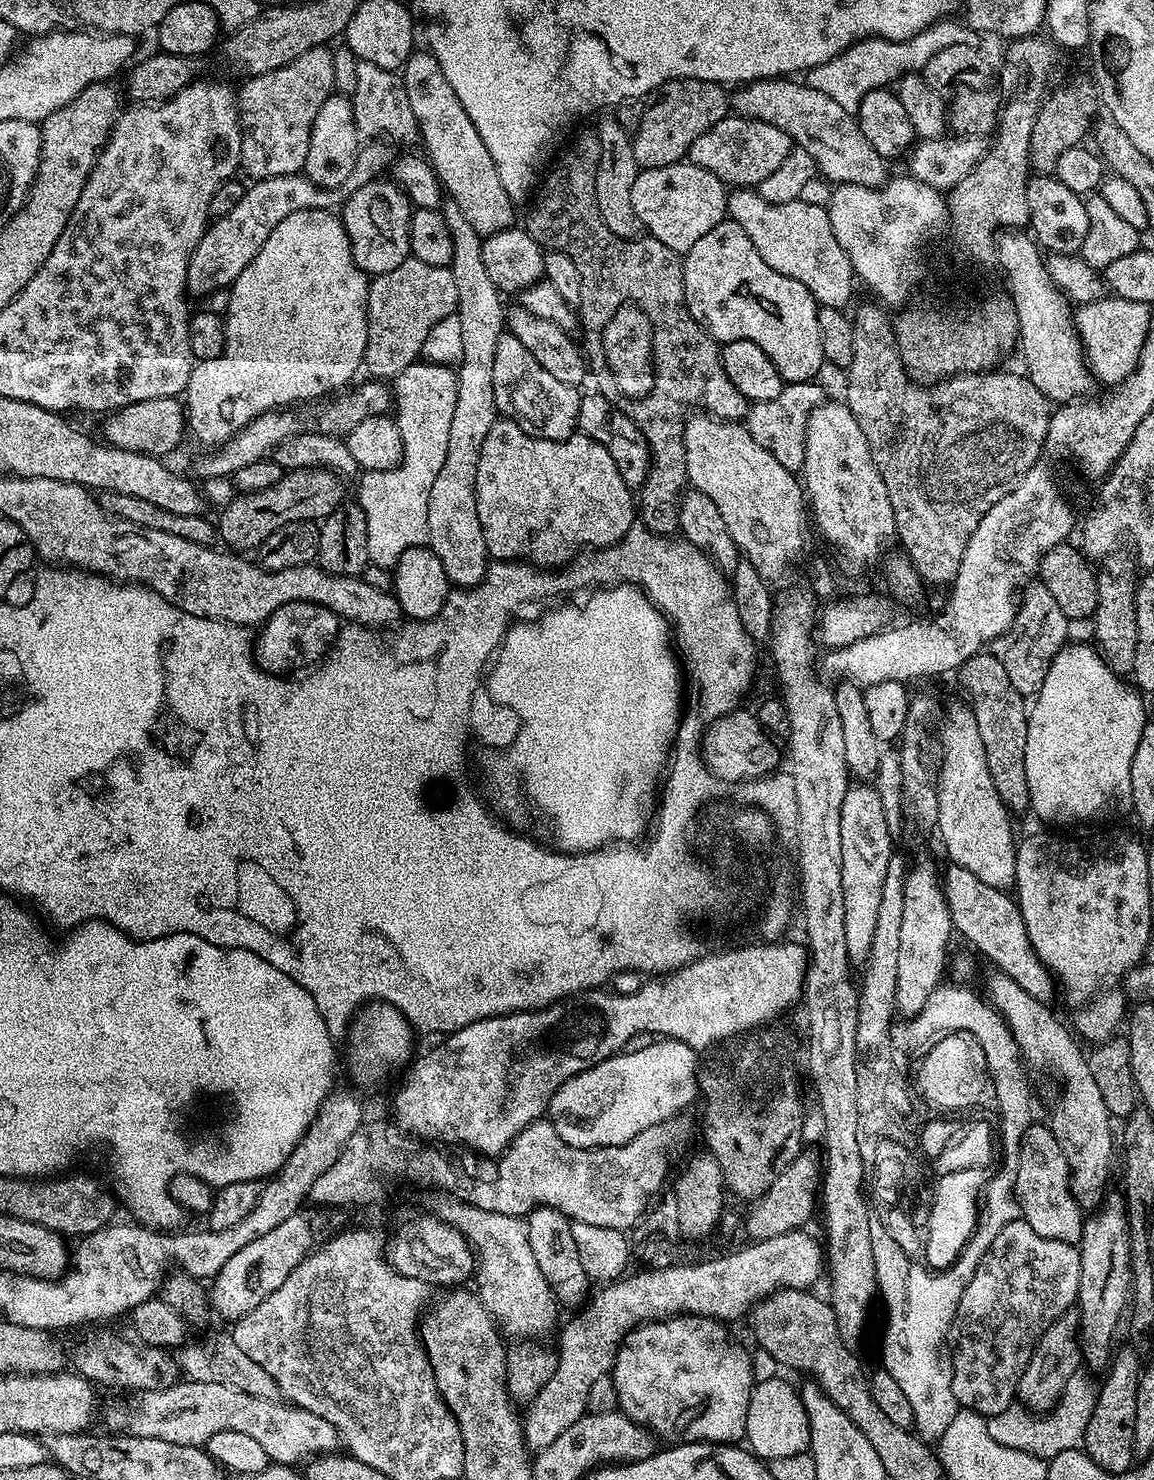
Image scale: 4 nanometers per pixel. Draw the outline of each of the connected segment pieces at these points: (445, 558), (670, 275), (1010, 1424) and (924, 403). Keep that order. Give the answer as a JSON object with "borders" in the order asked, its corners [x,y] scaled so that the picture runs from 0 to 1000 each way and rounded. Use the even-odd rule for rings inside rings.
{"borders":[[[[391,136],[384,139],[385,149],[390,155],[390,164],[393,164],[393,174],[391,177],[393,193],[397,195],[395,211],[400,216],[400,239],[395,252],[395,271],[393,283],[390,285],[390,299],[383,318],[373,329],[370,345],[370,370],[383,380],[389,395],[395,397],[409,397],[419,391],[425,376],[421,372],[421,364],[418,364],[418,353],[414,353],[414,309],[425,288],[432,283],[428,272],[428,236],[432,236],[432,228],[438,224],[438,205],[433,203],[435,197],[430,195],[421,184],[419,176],[419,162],[404,150],[400,142]]],[[[510,88],[510,89],[501,90],[493,96],[492,101],[487,103],[484,103],[485,109],[484,109],[484,105],[481,110],[474,114],[475,120],[472,122],[471,120],[467,122],[463,130],[463,134],[457,139],[458,141],[456,155],[465,164],[472,168],[492,172],[501,181],[501,184],[503,186],[501,222],[503,225],[506,224],[504,237],[512,256],[516,256],[516,264],[520,265],[522,269],[525,269],[525,272],[529,272],[531,276],[542,279],[551,286],[551,290],[555,292],[560,291],[558,299],[562,301],[565,316],[562,317],[558,329],[553,332],[554,351],[559,357],[569,359],[571,362],[581,363],[588,355],[588,339],[596,327],[594,307],[593,306],[593,285],[598,277],[609,277],[613,280],[620,281],[625,285],[641,285],[646,283],[650,273],[643,266],[640,266],[636,258],[629,255],[629,250],[626,247],[624,241],[625,233],[618,230],[609,219],[596,211],[594,193],[593,193],[593,177],[590,171],[581,169],[581,166],[570,164],[566,159],[561,158],[550,162],[536,162],[525,153],[525,150],[522,150],[522,145],[518,145],[518,134],[516,133],[516,118],[520,106],[520,97],[516,89]],[[542,205],[552,205],[565,218],[565,245],[568,250],[568,255],[563,272],[545,270],[544,268],[540,268],[532,258],[532,253],[525,245],[525,236],[522,234],[522,226],[525,223],[525,218],[529,218],[529,215],[532,215],[532,212]]],[[[935,926],[927,931],[919,945],[911,953],[910,955],[894,956],[890,952],[884,950],[873,951],[868,955],[861,956],[855,959],[855,968],[867,976],[875,977],[877,979],[886,979],[896,982],[901,986],[912,986],[923,980],[938,979],[940,969],[945,964],[947,953],[950,951],[950,935],[943,931],[944,928]]],[[[762,205],[759,205],[749,205],[743,209],[743,211],[740,211],[740,213],[738,214],[738,220],[740,220],[740,245],[737,245],[737,247],[733,249],[733,254],[735,254],[735,268],[733,268],[733,272],[735,276],[740,280],[740,282],[744,282],[744,288],[747,288],[747,293],[750,293],[750,299],[754,301],[754,307],[757,309],[757,315],[761,318],[761,320],[764,322],[764,326],[769,332],[769,336],[771,338],[771,342],[775,346],[775,353],[776,353],[776,362],[778,363],[778,366],[780,365],[781,369],[783,370],[781,370],[782,375],[786,376],[798,391],[804,391],[804,389],[821,389],[821,391],[827,391],[830,388],[830,382],[834,380],[834,374],[837,374],[837,366],[841,366],[841,361],[844,361],[844,358],[847,358],[847,353],[851,353],[851,350],[854,350],[854,347],[858,345],[858,342],[861,342],[861,339],[872,336],[872,334],[875,334],[878,330],[881,329],[881,328],[886,325],[884,324],[893,318],[894,313],[900,309],[901,303],[903,305],[903,301],[908,297],[910,271],[907,268],[903,266],[903,264],[899,264],[899,261],[896,261],[896,258],[891,257],[890,253],[885,253],[883,251],[880,252],[867,251],[867,250],[856,250],[852,253],[848,251],[836,251],[830,254],[822,254],[821,257],[810,257],[807,261],[802,261],[800,259],[791,257],[790,255],[787,253],[787,251],[783,249],[783,245],[780,243],[780,237],[776,235],[776,225],[775,224],[774,217],[771,216],[771,214],[769,216],[769,212],[764,209],[766,208],[763,207]]]]}

